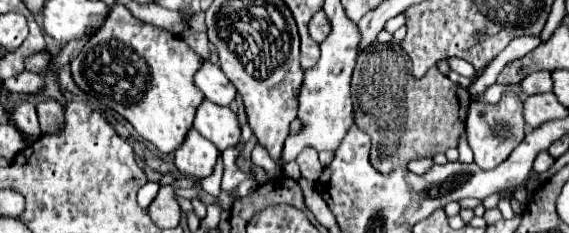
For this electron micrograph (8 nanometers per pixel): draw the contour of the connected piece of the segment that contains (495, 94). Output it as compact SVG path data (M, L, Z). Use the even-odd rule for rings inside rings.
M494 83L494 85L490 85L482 95L478 95L478 99L476 99L476 101L480 101L480 103L498 103L504 91L516 91L516 93L520 93L520 87L516 87L516 85L500 87L498 83Z

